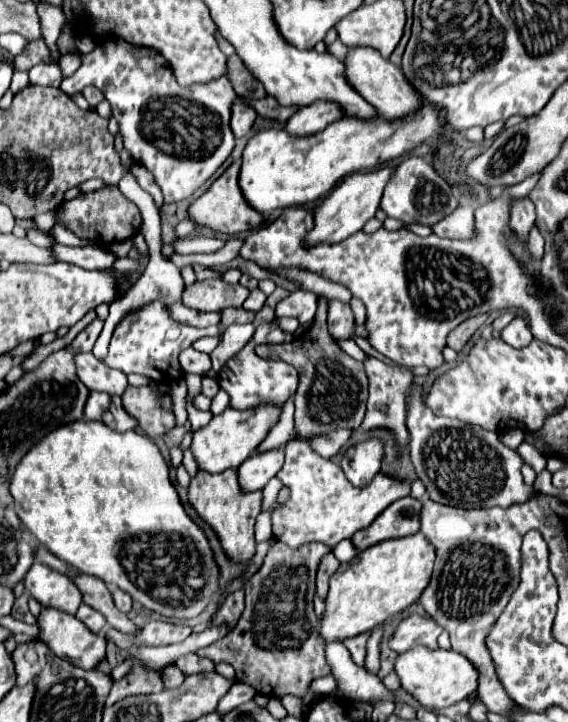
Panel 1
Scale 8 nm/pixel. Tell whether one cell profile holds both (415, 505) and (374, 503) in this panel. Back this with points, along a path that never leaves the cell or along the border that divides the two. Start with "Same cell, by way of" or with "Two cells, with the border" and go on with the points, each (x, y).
Two cells, with the border (351, 538), (356, 531), (371, 525), (372, 521), (386, 507), (391, 506), (398, 499), (410, 496)

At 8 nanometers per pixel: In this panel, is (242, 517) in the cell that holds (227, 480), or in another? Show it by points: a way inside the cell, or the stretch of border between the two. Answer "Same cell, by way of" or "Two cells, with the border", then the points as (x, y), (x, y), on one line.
Same cell, by way of (237, 518)

